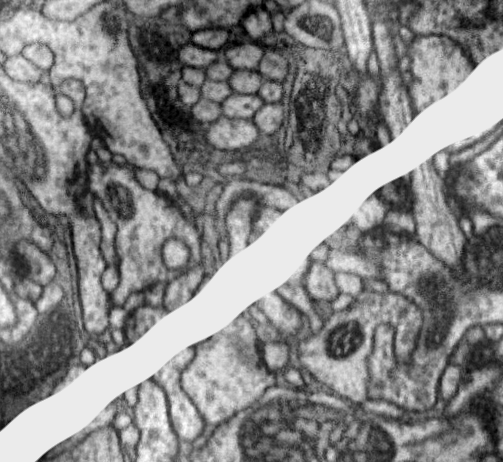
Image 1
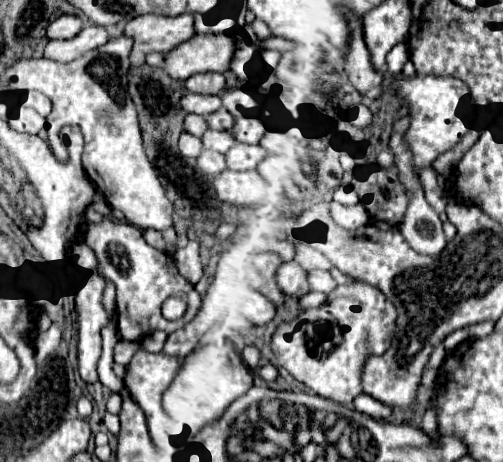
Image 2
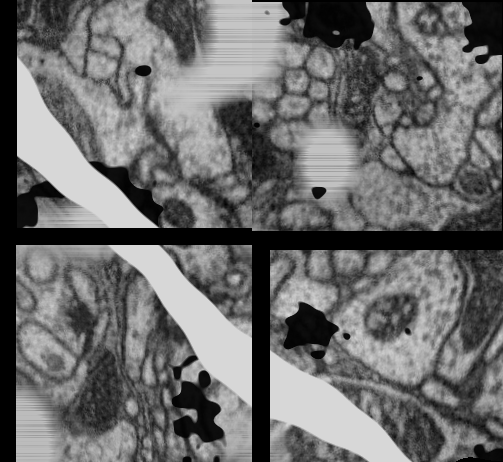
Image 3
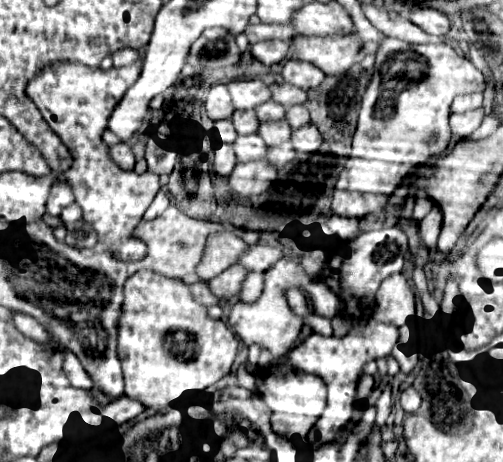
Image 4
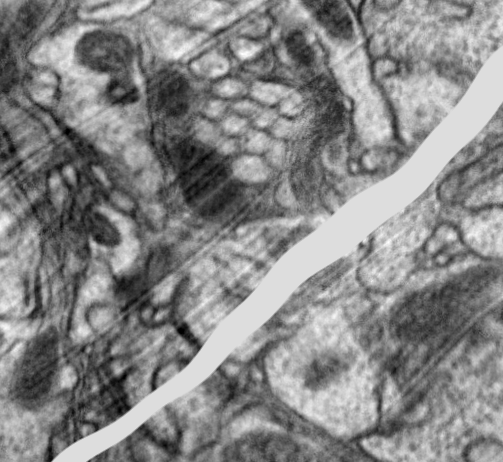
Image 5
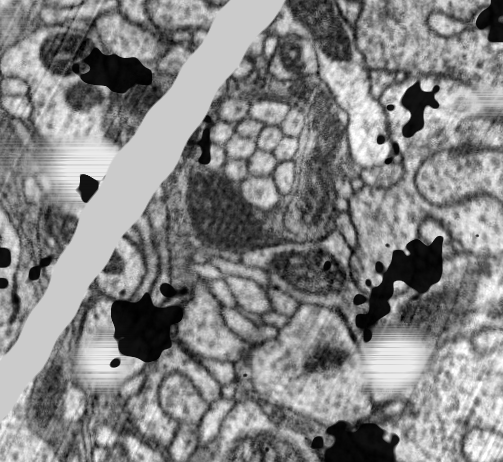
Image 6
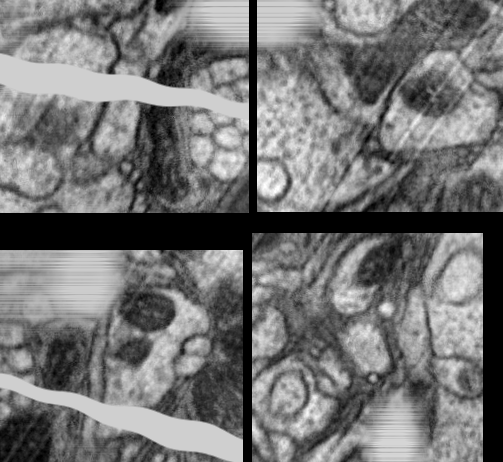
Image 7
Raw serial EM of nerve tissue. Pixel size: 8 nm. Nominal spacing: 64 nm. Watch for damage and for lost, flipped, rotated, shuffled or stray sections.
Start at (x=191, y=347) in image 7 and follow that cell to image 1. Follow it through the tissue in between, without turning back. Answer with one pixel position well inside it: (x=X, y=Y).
(x=37, y=53)

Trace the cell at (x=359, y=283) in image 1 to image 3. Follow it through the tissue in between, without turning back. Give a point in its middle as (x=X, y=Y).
(x=380, y=262)

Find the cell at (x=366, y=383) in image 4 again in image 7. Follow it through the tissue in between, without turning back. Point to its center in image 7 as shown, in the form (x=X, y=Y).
(x=325, y=385)

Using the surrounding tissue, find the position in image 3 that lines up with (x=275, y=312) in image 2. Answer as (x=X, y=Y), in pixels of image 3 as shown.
(x=338, y=298)

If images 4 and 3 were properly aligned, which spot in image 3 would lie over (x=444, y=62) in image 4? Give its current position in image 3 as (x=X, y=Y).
(x=129, y=6)

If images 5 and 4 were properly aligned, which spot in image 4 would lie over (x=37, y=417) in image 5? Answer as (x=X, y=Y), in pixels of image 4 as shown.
(x=436, y=443)

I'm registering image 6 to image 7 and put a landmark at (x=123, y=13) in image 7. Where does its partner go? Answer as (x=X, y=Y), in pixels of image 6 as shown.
(x=380, y=63)

